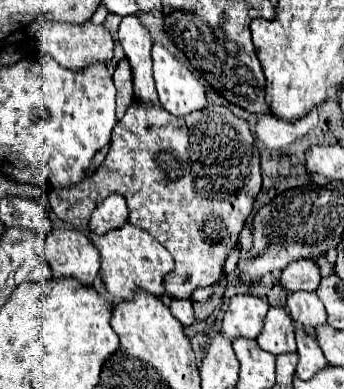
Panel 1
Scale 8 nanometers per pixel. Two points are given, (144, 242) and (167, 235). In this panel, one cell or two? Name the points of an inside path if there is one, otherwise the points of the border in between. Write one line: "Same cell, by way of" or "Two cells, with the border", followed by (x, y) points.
Two cells, with the border (128, 223), (149, 232), (173, 256), (175, 269), (166, 277), (165, 281), (166, 289), (170, 296)

